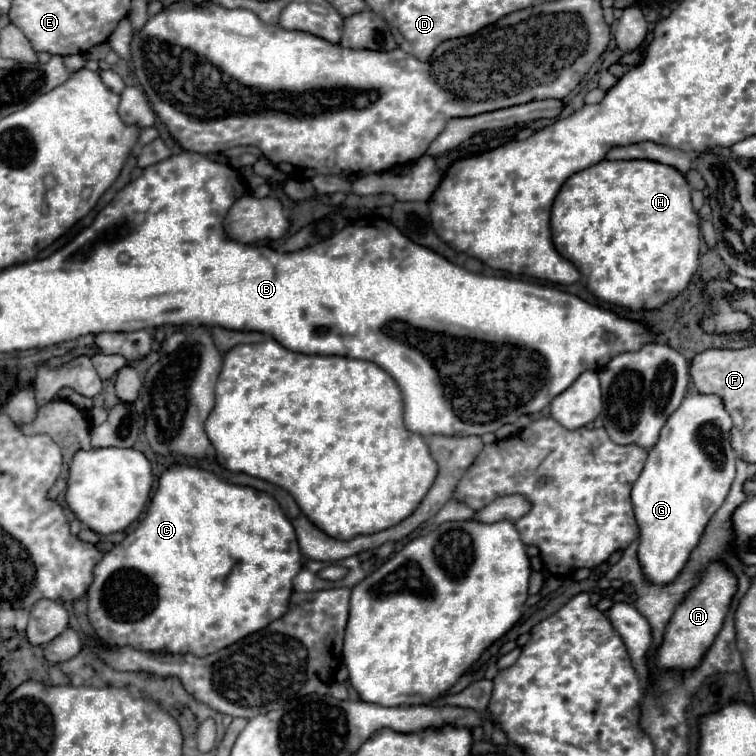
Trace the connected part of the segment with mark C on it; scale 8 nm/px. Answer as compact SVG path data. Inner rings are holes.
M172 466L168 468L160 480L158 490L150 502L150 508L146 512L146 518L138 524L134 532L130 532L120 544L116 544L110 552L104 554L100 564L94 568L94 582L88 590L88 618L96 632L96 636L110 646L116 648L136 648L144 652L168 652L168 654L194 654L194 656L210 656L226 646L232 646L234 642L266 628L270 622L282 618L288 612L290 596L292 596L292 580L302 570L302 552L296 542L294 528L290 520L284 516L280 504L274 496L254 490L250 486L236 486L230 484L218 476L214 476L208 470L194 468L194 466Z

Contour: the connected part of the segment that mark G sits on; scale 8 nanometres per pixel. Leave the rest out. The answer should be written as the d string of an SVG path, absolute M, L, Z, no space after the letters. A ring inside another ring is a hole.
M692 392L682 400L682 406L668 418L666 426L662 428L658 444L648 452L644 470L632 488L632 504L640 528L638 562L642 566L642 574L648 584L664 586L672 584L678 578L678 574L690 560L692 550L700 544L706 524L710 522L714 512L722 506L736 474L736 452L732 450L728 438L730 428L732 420L726 414L720 398Z

